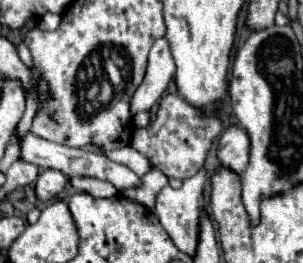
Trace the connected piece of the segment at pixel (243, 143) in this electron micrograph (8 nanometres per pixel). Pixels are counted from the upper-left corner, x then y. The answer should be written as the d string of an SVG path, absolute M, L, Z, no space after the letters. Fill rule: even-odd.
M228 127L218 143L218 161L222 167L240 175L248 165L250 139L242 127Z

